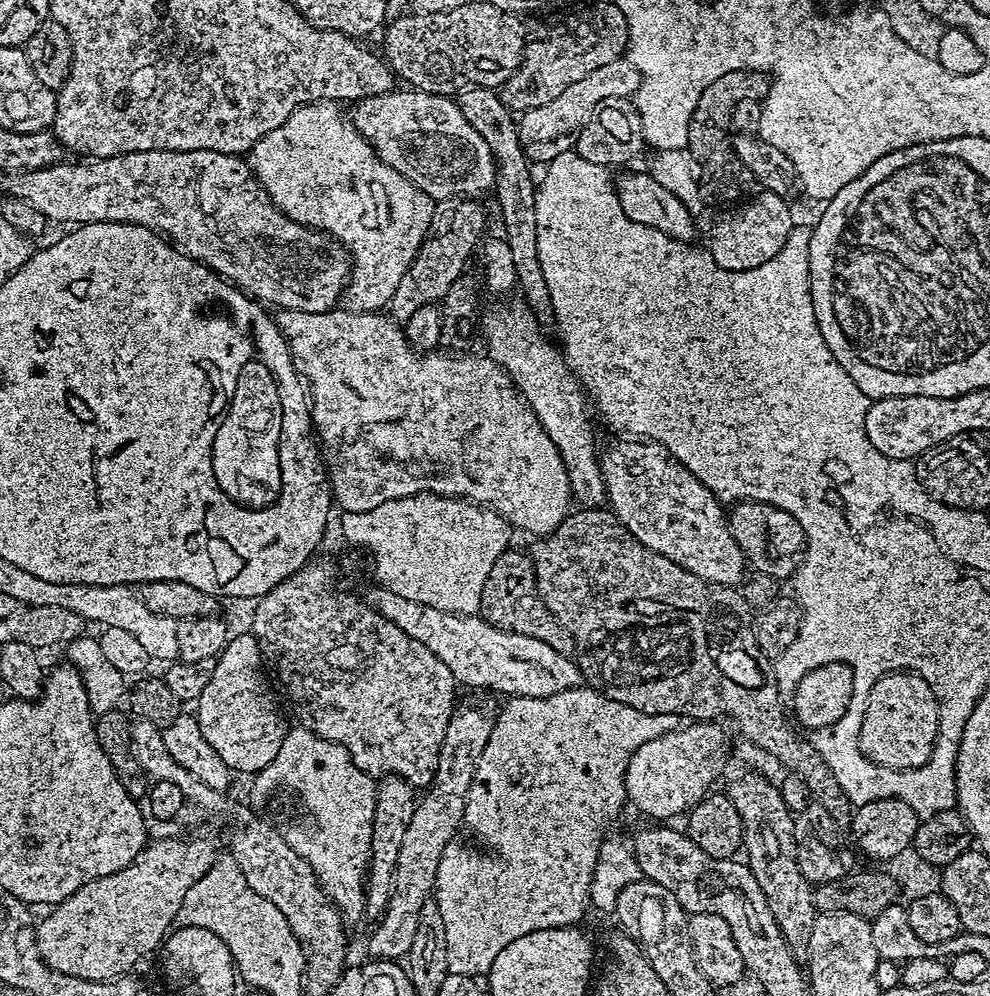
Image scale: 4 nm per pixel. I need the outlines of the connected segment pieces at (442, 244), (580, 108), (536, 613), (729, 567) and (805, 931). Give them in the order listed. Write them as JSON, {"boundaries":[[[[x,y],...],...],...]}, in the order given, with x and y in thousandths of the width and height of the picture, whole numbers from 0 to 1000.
{"boundaries":[[[[462,199],[437,204],[434,227],[424,245],[424,254],[418,259],[396,296],[395,320],[409,323],[422,311],[431,310],[432,305],[439,306],[448,300],[451,291],[455,291],[455,287],[459,287],[459,283],[470,276],[469,268],[490,236],[489,209],[484,203],[486,202],[481,199]]],[[[633,58],[620,62],[612,62],[612,66],[604,66],[604,70],[596,70],[592,78],[584,82],[576,82],[564,98],[552,102],[548,106],[539,106],[524,117],[523,128],[525,145],[534,162],[549,161],[557,163],[573,158],[582,148],[582,137],[588,131],[592,118],[612,98],[638,98],[646,89],[647,74]]],[[[512,552],[503,559],[489,584],[483,616],[500,632],[543,641],[544,644],[560,650],[560,653],[571,657],[580,654],[580,643],[545,602],[541,594],[541,577],[536,559],[530,555],[527,557],[519,552]]],[[[626,440],[623,446],[605,455],[606,475],[610,481],[613,509],[657,552],[669,556],[677,564],[689,568],[697,576],[720,587],[743,588],[753,581],[748,571],[754,563],[737,536],[735,520],[728,503],[667,446],[649,440]]],[[[768,778],[765,783],[752,783],[745,779],[745,789],[734,788],[733,795],[739,808],[749,822],[752,865],[762,878],[763,886],[774,901],[778,918],[786,927],[790,940],[802,962],[815,961],[818,938],[824,915],[820,908],[818,889],[808,876],[805,867],[806,839],[802,837],[800,814],[792,807],[787,790],[778,787],[775,780]]]]}

